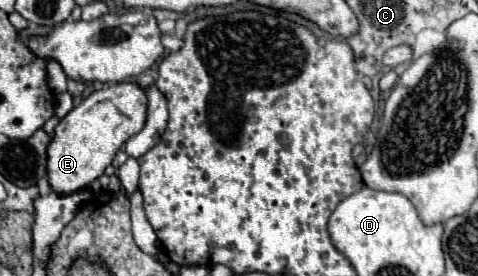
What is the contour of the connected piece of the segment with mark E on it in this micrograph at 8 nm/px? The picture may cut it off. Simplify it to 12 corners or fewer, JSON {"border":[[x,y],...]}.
{"border":[[135,83],[103,87],[55,127],[51,191],[77,193],[145,125]]}

